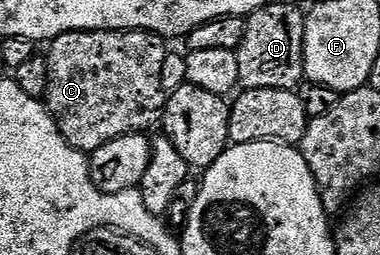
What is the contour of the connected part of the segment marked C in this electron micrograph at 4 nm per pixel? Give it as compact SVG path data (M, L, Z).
M69 31L56 37L45 52L47 63L46 110L56 121L64 141L77 151L92 153L116 137L149 132L166 110L168 92L162 88L160 72L168 53L163 36L150 31Z

